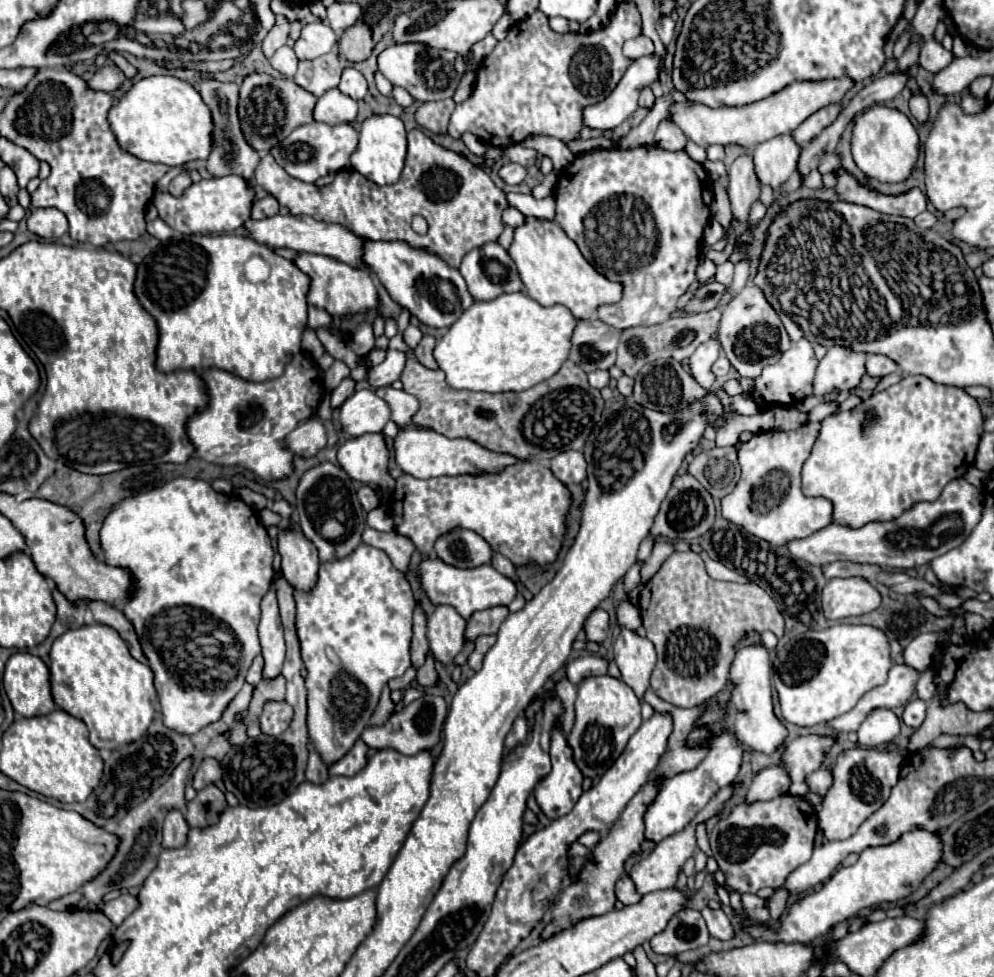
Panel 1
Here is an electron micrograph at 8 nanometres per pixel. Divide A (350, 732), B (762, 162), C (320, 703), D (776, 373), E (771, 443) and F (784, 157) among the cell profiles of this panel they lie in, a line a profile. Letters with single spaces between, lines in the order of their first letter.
A C
B F
D
E

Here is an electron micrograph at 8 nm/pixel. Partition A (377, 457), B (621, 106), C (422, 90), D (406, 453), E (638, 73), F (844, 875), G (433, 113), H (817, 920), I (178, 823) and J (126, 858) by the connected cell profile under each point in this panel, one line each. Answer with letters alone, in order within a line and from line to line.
A
B E
C
D
F H
G
I
J

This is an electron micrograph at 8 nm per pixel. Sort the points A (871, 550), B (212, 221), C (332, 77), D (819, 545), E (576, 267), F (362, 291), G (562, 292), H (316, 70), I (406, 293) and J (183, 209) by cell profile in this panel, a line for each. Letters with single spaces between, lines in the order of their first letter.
A D
B J
C H
E G
F
I

